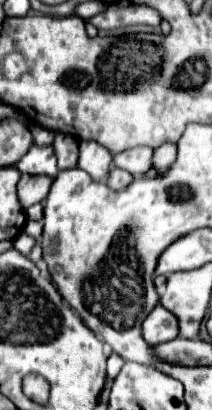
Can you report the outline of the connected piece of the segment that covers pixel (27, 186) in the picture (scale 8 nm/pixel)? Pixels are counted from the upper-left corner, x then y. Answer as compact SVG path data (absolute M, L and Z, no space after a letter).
M22 175L20 177L20 183L16 185L16 193L18 193L20 205L24 209L28 209L30 205L40 203L42 199L46 199L50 185L52 185L52 179L50 177L44 179L44 175L38 175L38 177Z

